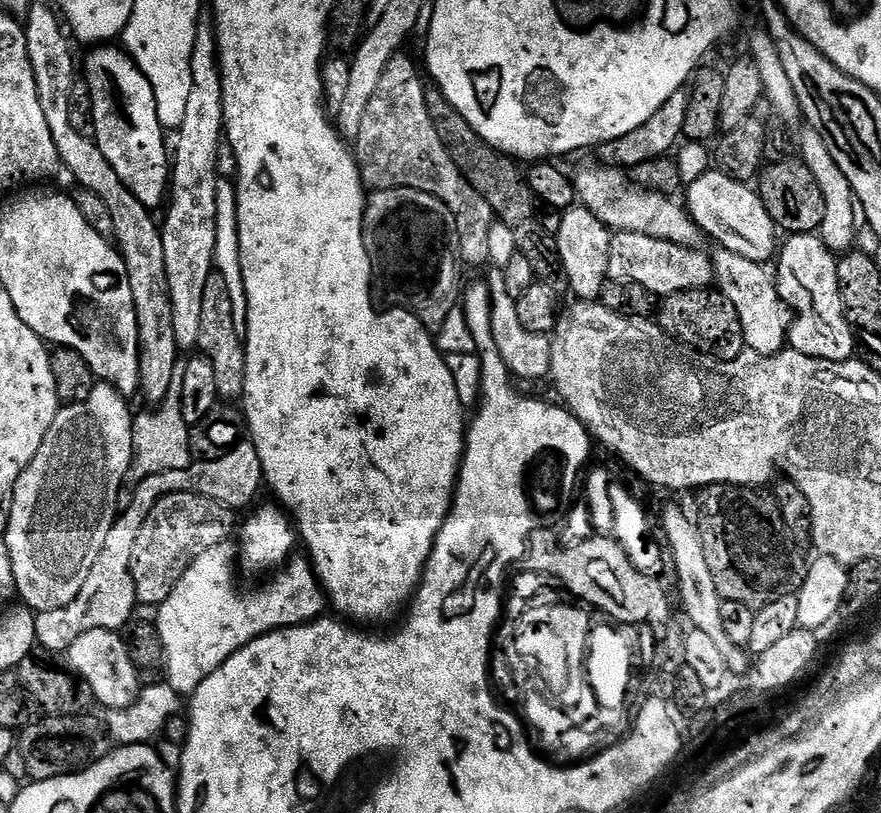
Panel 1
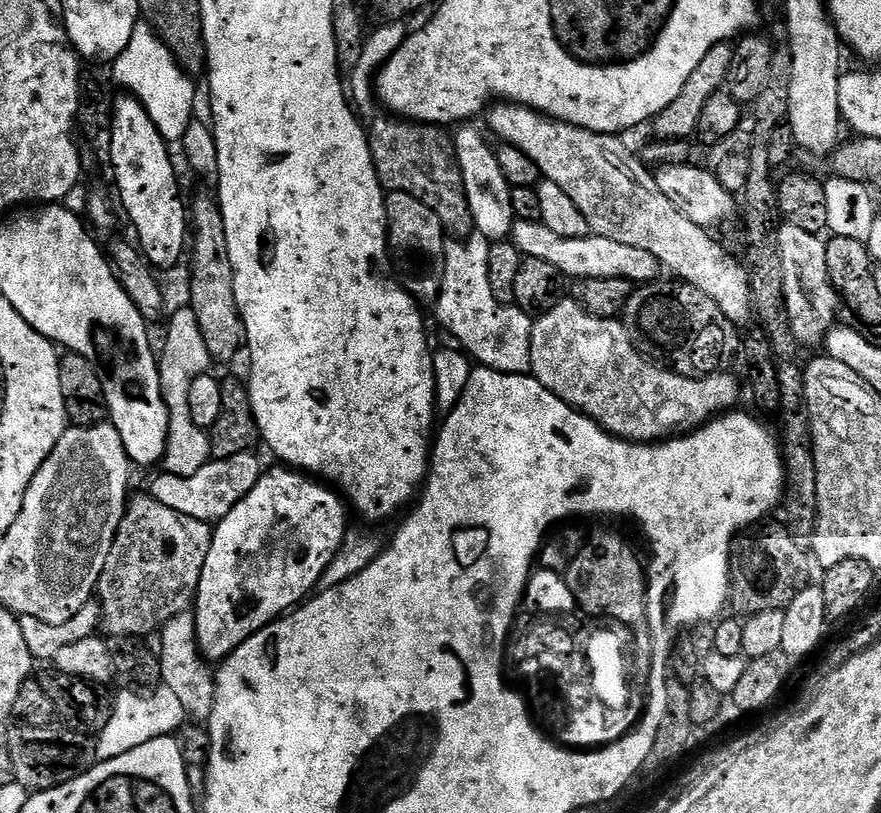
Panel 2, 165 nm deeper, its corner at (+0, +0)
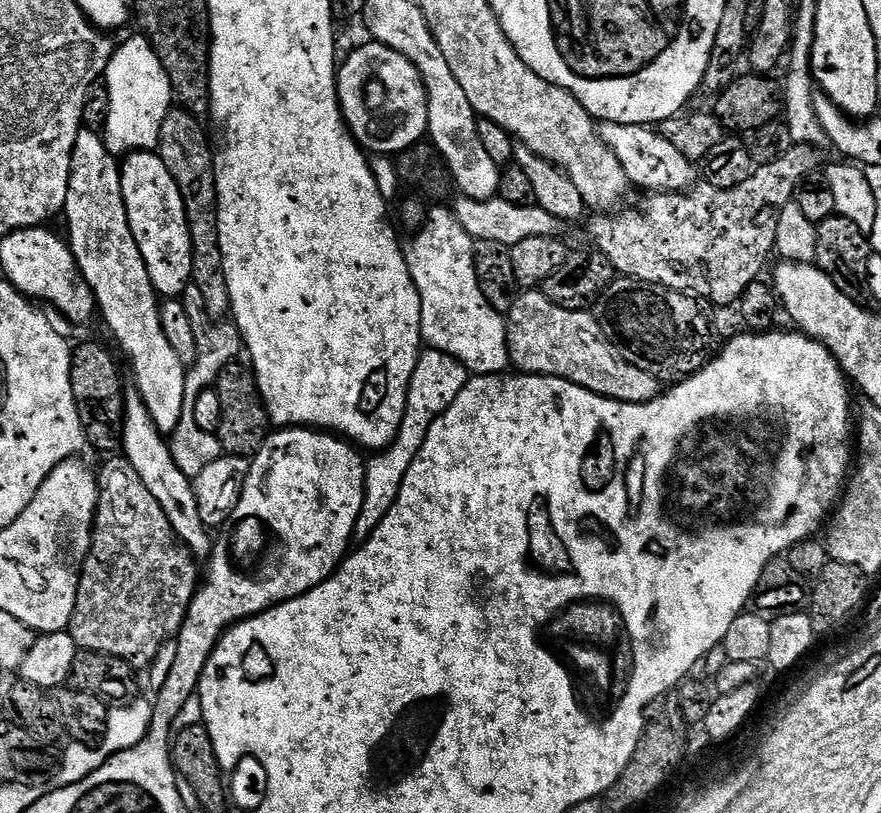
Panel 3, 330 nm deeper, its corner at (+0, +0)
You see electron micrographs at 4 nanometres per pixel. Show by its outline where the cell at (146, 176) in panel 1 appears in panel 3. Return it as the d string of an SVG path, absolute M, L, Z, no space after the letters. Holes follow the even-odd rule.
M155 151L127 153L120 164L120 181L130 230L134 234L134 242L138 242L142 262L146 262L146 270L150 274L150 282L154 286L157 297L183 297L184 291L190 287L192 278L192 243L178 182L174 182L170 170L166 170L162 158Z

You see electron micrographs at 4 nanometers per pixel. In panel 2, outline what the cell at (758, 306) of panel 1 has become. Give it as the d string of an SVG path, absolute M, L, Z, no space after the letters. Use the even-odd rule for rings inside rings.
M496 102L487 109L486 117L488 116L488 124L492 127L492 132L496 136L501 136L501 141L513 144L518 150L522 150L522 154L530 157L534 163L540 168L540 175L543 179L550 182L558 182L558 186L562 186L562 190L566 190L566 194L570 194L570 199L574 201L574 206L578 206L578 210L582 210L583 216L586 218L589 229L595 235L602 238L614 238L614 242L623 242L626 246L638 246L638 250L646 250L646 254L654 254L654 258L658 258L661 265L665 269L668 268L673 277L679 278L685 284L692 284L698 290L702 290L702 294L706 294L710 298L714 298L714 302L718 302L718 310L722 310L722 314L726 314L726 318L730 318L733 324L743 326L748 319L753 319L754 309L752 303L751 282L749 280L749 270L741 261L736 261L718 241L711 235L709 229L700 227L699 224L690 222L690 218L686 218L686 214L682 214L682 210L678 210L678 206L674 206L674 202L670 202L670 198L666 198L666 194L662 194L662 190L658 186L655 175L650 171L649 165L642 163L639 158L631 152L626 145L623 144L623 139L617 138L612 134L603 132L591 132L585 128L579 128L573 124L568 124L564 120L554 120L550 116L544 115L542 112L535 112L533 108L527 108L524 104L514 104L511 102Z

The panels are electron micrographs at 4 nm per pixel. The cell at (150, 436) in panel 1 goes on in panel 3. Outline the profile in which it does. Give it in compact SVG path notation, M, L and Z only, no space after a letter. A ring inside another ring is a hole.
M190 286L184 291L182 302L186 306L186 314L190 314L190 322L194 326L194 336L198 341L198 358L186 372L186 394L184 395L184 405L182 406L182 418L178 418L178 426L170 434L170 447L174 462L178 462L178 470L182 470L182 474L186 474L190 478L195 478L198 474L202 474L202 470L206 470L206 466L211 466L214 462L218 462L218 458L225 455L225 451L220 445L220 437L217 433L207 432L199 428L198 421L194 419L194 402L198 402L198 394L202 394L205 390L215 385L225 366L233 363L239 357L236 355L242 352L242 341L240 331L236 329L235 323L214 320L208 313L206 301L202 298L202 290L198 290L195 286Z

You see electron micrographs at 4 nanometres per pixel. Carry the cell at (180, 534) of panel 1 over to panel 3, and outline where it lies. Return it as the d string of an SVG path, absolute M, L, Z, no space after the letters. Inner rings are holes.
M120 454L105 460L108 461L98 468L100 497L96 523L92 525L92 548L80 575L78 598L67 631L71 632L77 649L122 658L136 670L147 669L156 661L162 646L184 625L188 607L196 597L198 561L178 538L174 526L170 526L170 518L162 514L162 506L146 490L146 482L138 478L134 466Z

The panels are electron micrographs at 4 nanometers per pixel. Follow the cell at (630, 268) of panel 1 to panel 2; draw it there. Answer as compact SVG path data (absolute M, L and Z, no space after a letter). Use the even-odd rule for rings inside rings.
M516 220L512 225L510 237L521 257L542 258L542 262L550 262L565 277L583 278L626 278L633 285L651 284L661 275L662 265L654 254L646 254L646 250L638 250L638 246L626 246L623 242L614 242L614 238L602 238L595 234L578 238L562 238L562 234L554 234L550 226L539 220Z

